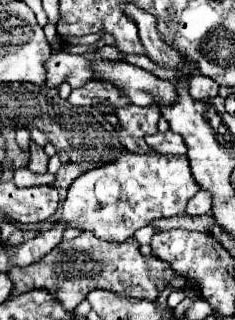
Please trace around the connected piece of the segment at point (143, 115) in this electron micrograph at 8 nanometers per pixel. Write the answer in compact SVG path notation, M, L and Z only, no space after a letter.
M120 107L114 111L118 117L118 141L132 153L146 153L150 147L146 145L144 137L158 133L158 107Z

